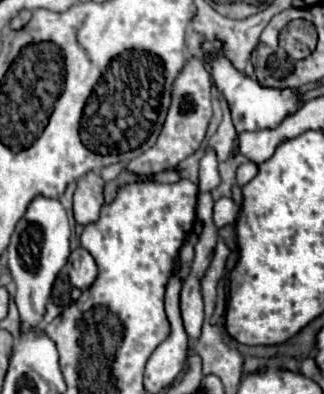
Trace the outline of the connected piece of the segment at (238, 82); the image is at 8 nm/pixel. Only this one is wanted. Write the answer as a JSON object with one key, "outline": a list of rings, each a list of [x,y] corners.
{"outline":[[[219,38],[205,40],[203,42],[203,54],[205,54],[205,60],[207,60],[209,68],[211,68],[211,78],[213,78],[215,86],[217,86],[217,90],[221,92],[221,96],[229,104],[231,118],[233,118],[233,124],[235,124],[237,132],[277,128],[287,116],[291,116],[293,112],[299,110],[301,94],[297,92],[297,88],[269,88],[269,86],[261,86],[255,76],[249,76],[249,74],[237,70],[231,64],[231,60],[227,56],[223,56],[223,46],[225,44]]]}

